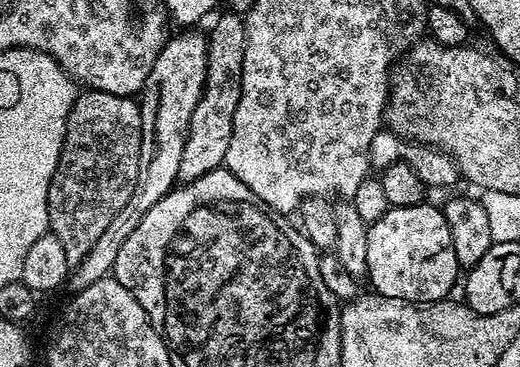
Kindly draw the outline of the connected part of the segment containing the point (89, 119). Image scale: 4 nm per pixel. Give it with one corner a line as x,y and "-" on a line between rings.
96,91
77,96
69,112
65,142
47,195
49,232
63,243
69,266
80,264
111,219
127,207
127,199
131,199
139,179
140,142
141,107
133,97

